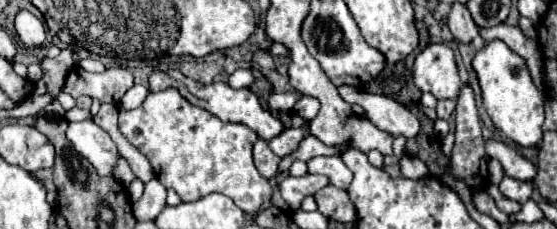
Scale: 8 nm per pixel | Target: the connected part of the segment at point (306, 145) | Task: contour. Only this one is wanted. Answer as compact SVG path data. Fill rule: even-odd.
M309 134L309 136L301 142L301 146L297 148L297 154L291 154L289 158L283 158L283 160L281 160L279 172L287 170L293 160L305 160L305 162L307 162L307 160L311 160L311 158L315 158L315 156L335 156L335 154L341 154L345 148L347 148L347 144L341 144L341 146L325 146L319 138L315 138L315 136Z

